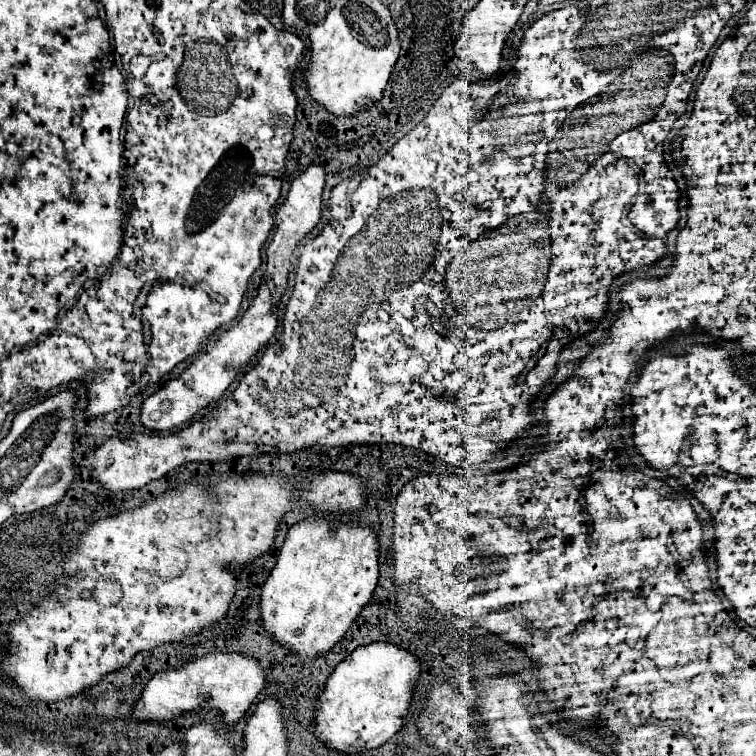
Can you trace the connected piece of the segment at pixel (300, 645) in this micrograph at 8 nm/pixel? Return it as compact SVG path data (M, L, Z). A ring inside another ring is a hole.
M308 516L290 526L284 546L280 548L278 562L262 586L262 624L280 644L292 648L302 658L314 658L328 652L354 624L356 616L368 604L378 584L378 558L380 544L376 532L368 524L340 524L334 526L328 518Z

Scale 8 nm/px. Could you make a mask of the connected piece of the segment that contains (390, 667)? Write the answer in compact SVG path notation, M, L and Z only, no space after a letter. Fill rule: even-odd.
M372 642L368 646L356 648L330 674L320 696L314 722L318 738L344 754L354 754L386 744L404 726L418 678L420 662L402 646Z

